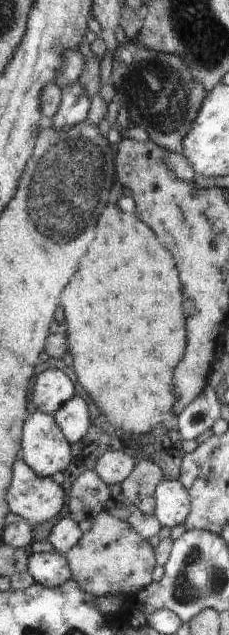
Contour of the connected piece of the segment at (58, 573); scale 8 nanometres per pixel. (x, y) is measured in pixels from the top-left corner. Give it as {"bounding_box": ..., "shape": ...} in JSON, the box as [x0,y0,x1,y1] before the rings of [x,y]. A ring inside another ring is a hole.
{"bounding_box":[27,552,70,588],"shape":[[[54,552],[30,553],[27,561],[27,572],[36,584],[48,588],[60,587],[70,579],[66,557]]]}

